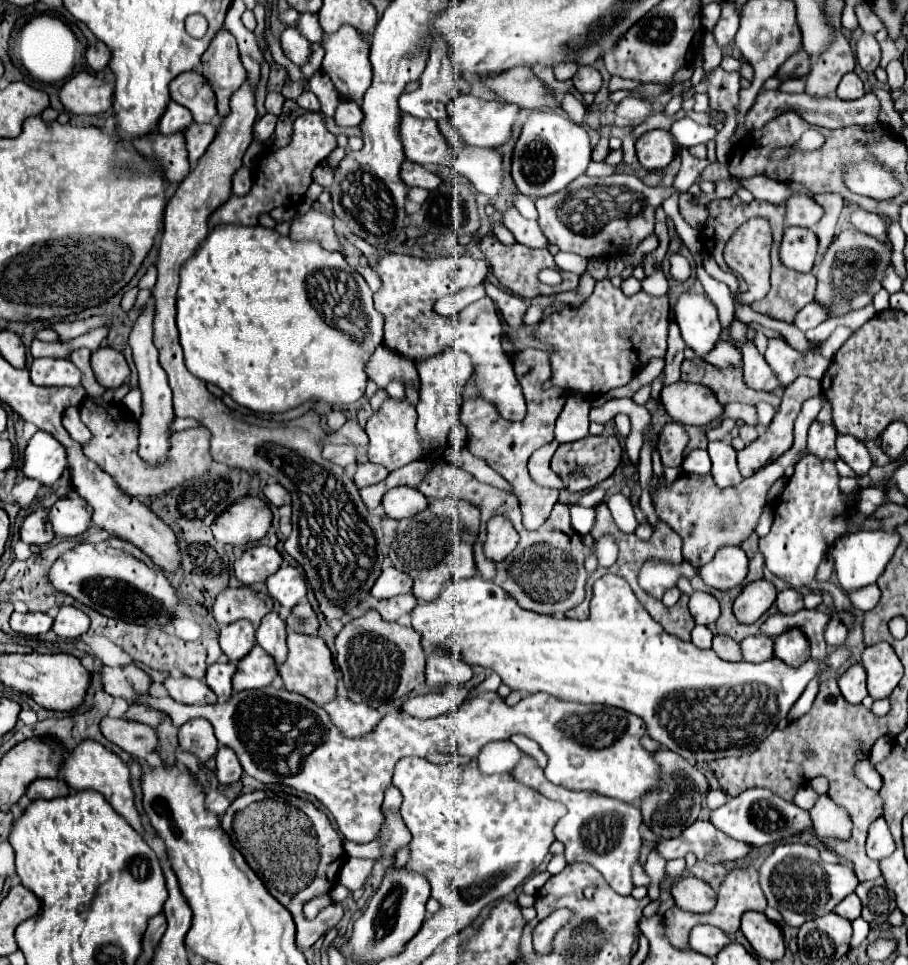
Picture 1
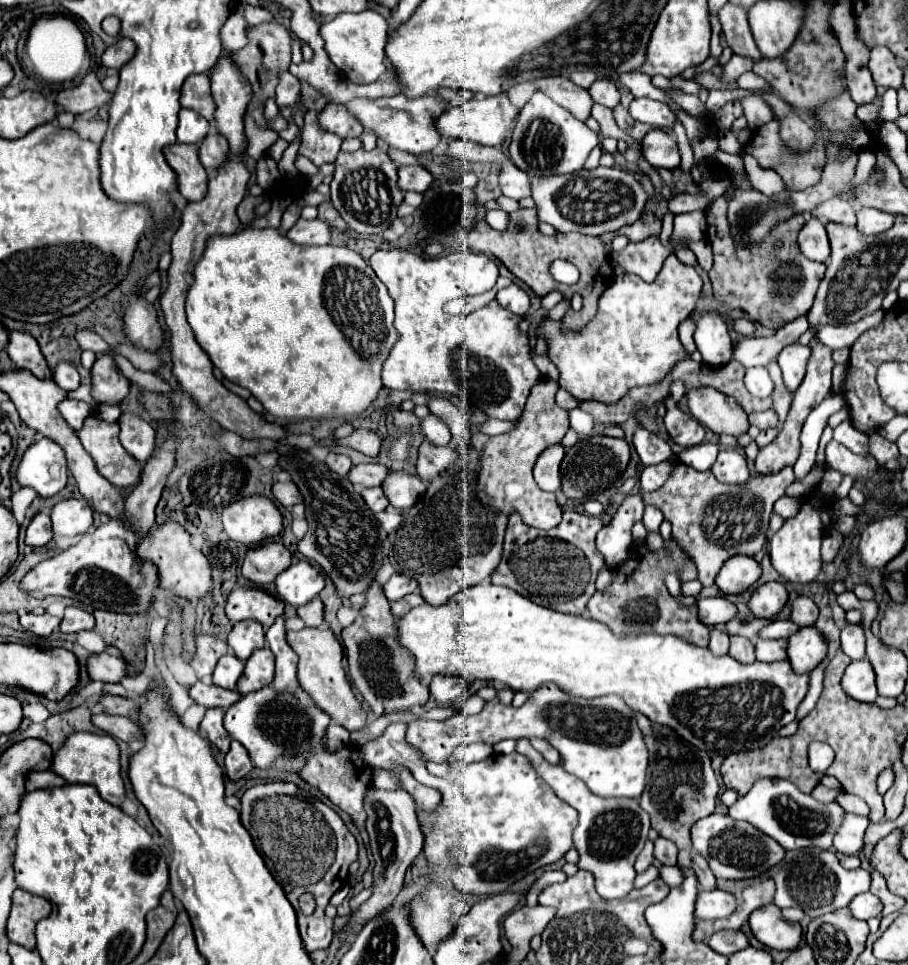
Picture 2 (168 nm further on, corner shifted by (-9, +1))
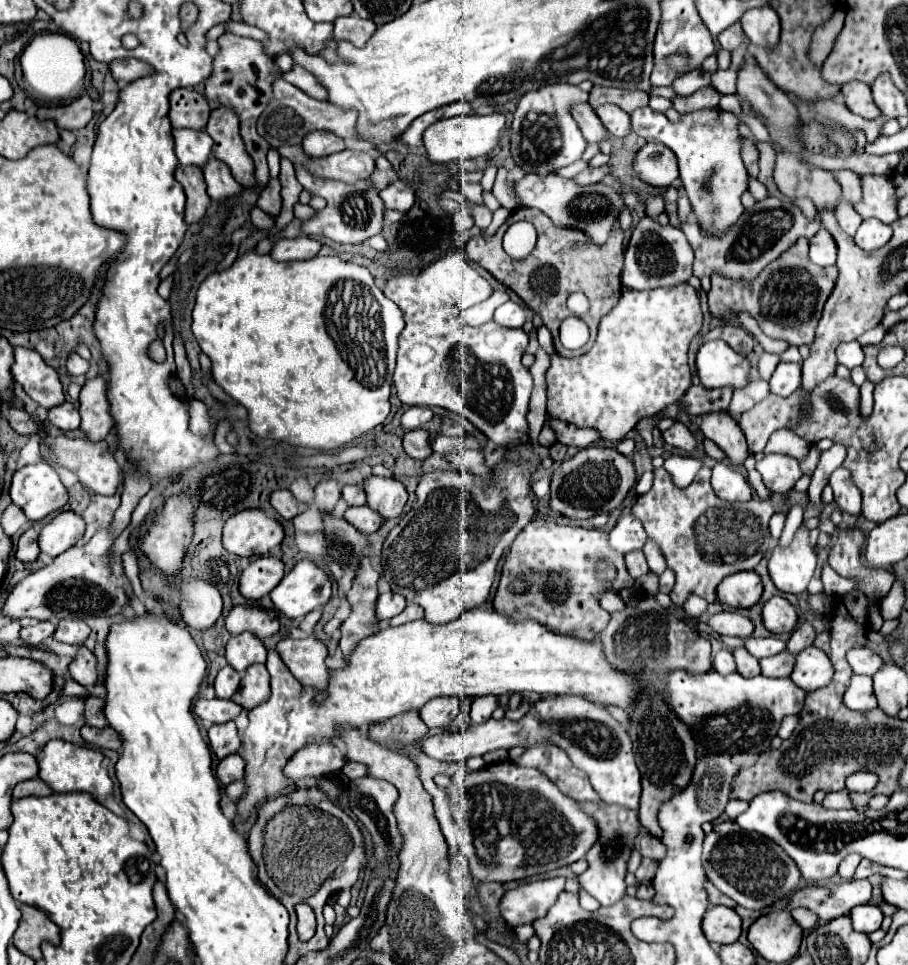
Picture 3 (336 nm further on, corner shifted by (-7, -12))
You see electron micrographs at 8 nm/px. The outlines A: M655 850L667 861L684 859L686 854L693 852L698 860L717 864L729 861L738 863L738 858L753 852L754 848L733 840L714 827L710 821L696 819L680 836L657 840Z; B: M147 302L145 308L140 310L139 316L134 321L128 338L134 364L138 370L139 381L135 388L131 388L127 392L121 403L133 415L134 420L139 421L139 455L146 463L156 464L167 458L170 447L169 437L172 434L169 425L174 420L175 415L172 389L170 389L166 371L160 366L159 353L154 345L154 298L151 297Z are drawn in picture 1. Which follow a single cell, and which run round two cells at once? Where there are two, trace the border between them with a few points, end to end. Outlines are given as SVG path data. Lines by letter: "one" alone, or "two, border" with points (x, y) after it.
A: one
B: two, border (137, 386), (140, 390), (142, 410), (138, 418), (139, 420)

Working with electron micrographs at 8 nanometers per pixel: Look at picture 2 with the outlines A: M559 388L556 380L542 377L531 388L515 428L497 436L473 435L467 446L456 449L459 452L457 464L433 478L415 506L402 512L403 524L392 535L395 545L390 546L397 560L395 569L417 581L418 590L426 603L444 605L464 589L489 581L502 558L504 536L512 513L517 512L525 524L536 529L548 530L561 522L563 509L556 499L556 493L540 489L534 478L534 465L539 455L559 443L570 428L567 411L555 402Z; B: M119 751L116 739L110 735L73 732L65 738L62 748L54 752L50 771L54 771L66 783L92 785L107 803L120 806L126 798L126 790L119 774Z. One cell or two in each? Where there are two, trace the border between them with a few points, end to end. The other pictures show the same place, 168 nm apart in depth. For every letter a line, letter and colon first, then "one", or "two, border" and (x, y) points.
A: one
B: one

